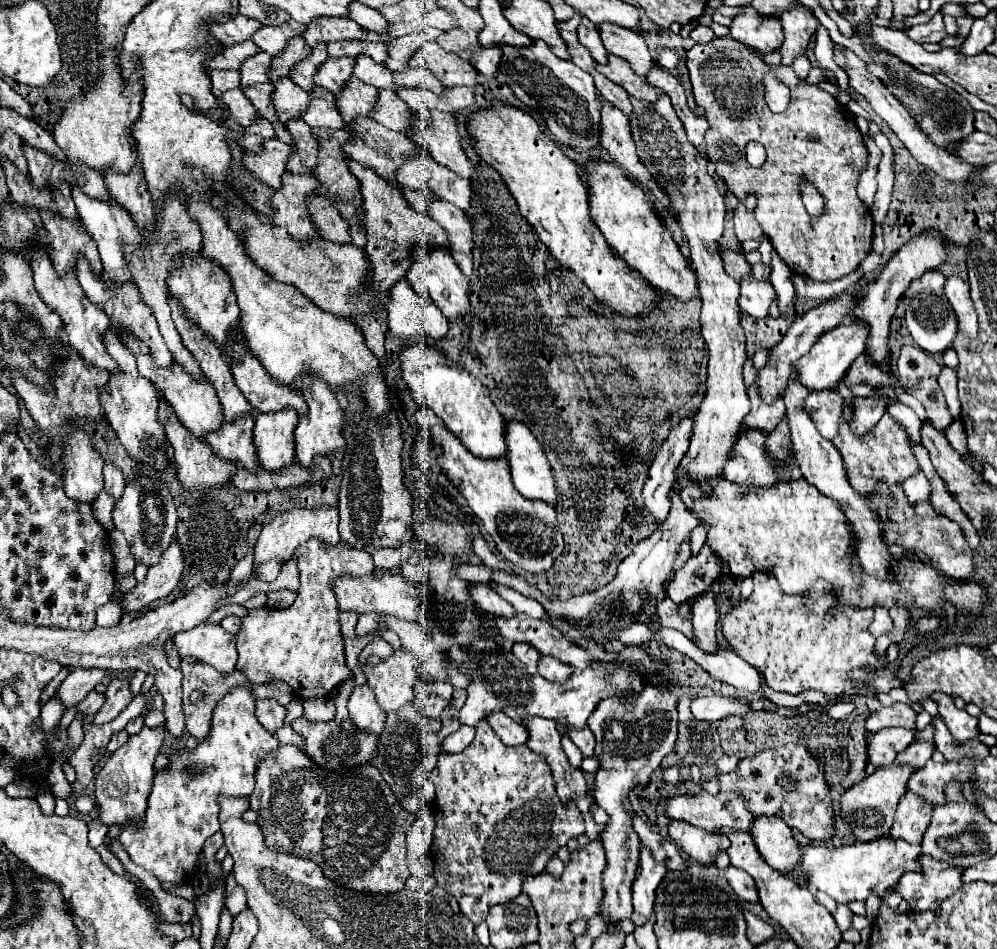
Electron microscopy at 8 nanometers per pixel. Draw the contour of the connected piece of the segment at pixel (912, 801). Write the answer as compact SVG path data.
M910 791L904 793L904 797L900 797L896 807L890 837L894 837L894 841L904 839L906 843L920 843L926 827L930 825L932 809L934 807L926 803L922 797Z

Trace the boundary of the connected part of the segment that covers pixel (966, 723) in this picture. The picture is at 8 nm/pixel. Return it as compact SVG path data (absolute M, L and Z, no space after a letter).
M934 693L932 699L938 703L938 711L946 723L946 727L950 729L952 737L960 743L978 739L980 729L978 729L978 719L968 715L964 709L956 709L952 707L952 699L944 693Z

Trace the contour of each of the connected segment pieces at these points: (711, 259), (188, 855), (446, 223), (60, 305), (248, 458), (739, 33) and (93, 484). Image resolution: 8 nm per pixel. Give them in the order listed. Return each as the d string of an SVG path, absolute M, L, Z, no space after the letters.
M660 95L658 103L644 103L632 99L632 105L634 113L628 119L634 133L638 157L670 199L674 219L680 223L688 239L692 265L700 283L700 325L704 341L710 349L708 381L704 401L694 417L690 449L682 457L678 471L688 473L688 477L696 477L696 481L704 485L704 481L710 481L712 477L722 477L724 465L730 461L732 449L738 441L742 419L750 409L746 385L742 379L742 365L748 357L746 337L740 325L740 285L724 271L722 255L718 249L718 241L724 233L724 197L718 193L714 179L708 175L708 161L700 157L694 145L686 139L682 121L678 119L668 95Z
M236 687L228 691L216 705L212 713L212 727L208 737L198 743L194 749L178 749L174 751L172 747L166 749L168 757L168 767L164 771L158 771L154 775L154 787L148 797L148 809L146 809L146 825L142 829L125 827L120 835L120 841L130 855L130 859L150 871L160 883L172 883L174 887L180 887L188 873L190 879L196 873L196 861L198 855L202 853L204 841L208 835L216 833L220 829L218 823L218 797L220 795L232 795L232 797L248 797L254 791L254 773L258 761L262 761L264 753L272 753L272 749L278 749L280 743L274 735L270 735L256 719L254 713L254 695L248 687Z
M404 189L406 201L420 213L428 215L436 223L440 223L450 237L450 253L456 259L458 267L464 275L472 275L472 245L474 245L474 231L470 219L464 211L456 209L456 205L446 201L428 201L420 191Z
M32 247L28 253L28 259L30 259L32 271L34 271L34 283L36 283L40 297L64 321L70 349L76 351L84 359L84 363L88 363L88 365L94 365L98 369L106 369L108 373L120 373L120 369L116 369L116 363L112 361L112 357L108 357L108 351L104 349L104 333L108 331L108 317L98 305L94 305L92 301L88 301L88 297L84 297L84 291L78 285L76 273L72 271L64 279L60 279L56 269L52 267L52 261L48 259L48 255L40 247Z
M242 417L236 423L224 423L218 431L208 435L208 443L218 457L236 461L250 473L256 473L260 467L260 459L252 439L252 427L252 417Z
M740 5L740 13L730 25L730 35L760 53L770 53L782 45L780 17L760 17L752 5Z
M74 427L68 435L64 465L64 491L76 503L92 503L104 489L102 457L92 449L88 433Z

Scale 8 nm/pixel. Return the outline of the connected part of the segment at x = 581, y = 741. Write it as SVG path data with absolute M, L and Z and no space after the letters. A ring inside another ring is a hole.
M588 727L584 729L570 729L570 739L580 747L580 751L584 753L584 757L592 757L594 755L594 735Z

